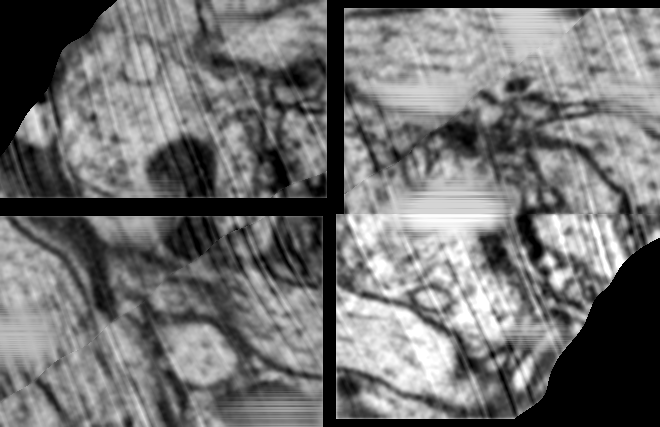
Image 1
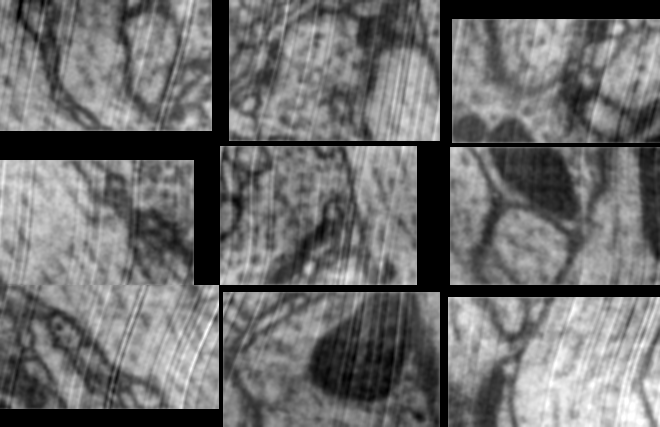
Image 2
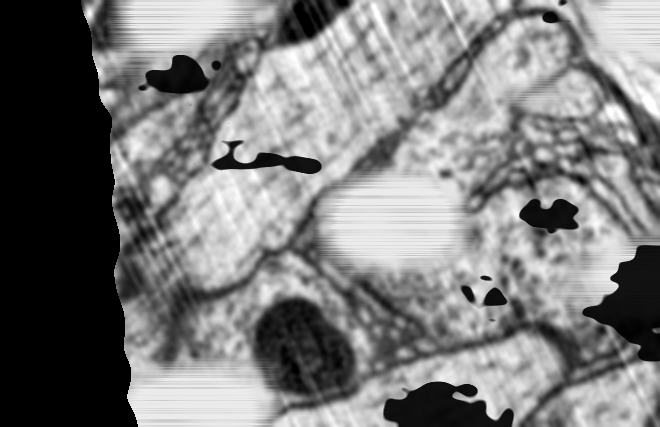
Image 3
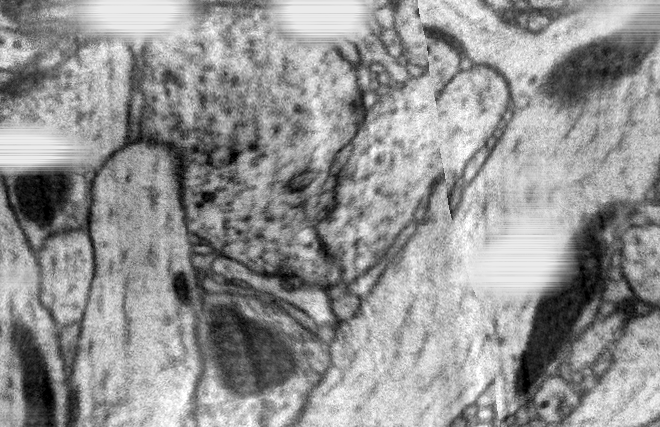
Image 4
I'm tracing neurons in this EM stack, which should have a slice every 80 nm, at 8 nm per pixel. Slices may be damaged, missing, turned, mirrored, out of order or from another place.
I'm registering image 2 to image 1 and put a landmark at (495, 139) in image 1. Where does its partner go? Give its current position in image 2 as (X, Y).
(145, 190)

